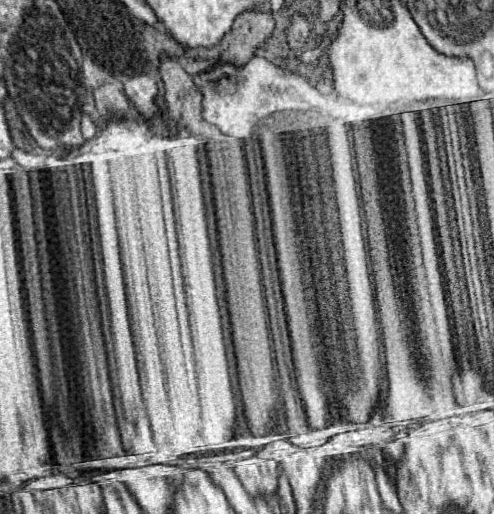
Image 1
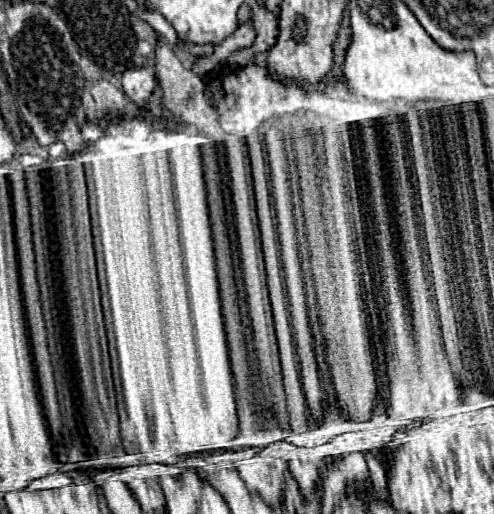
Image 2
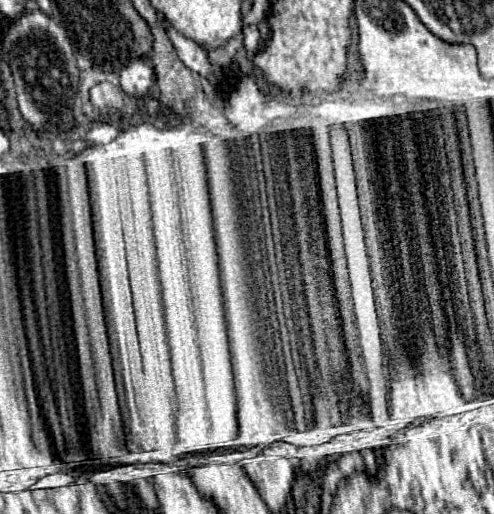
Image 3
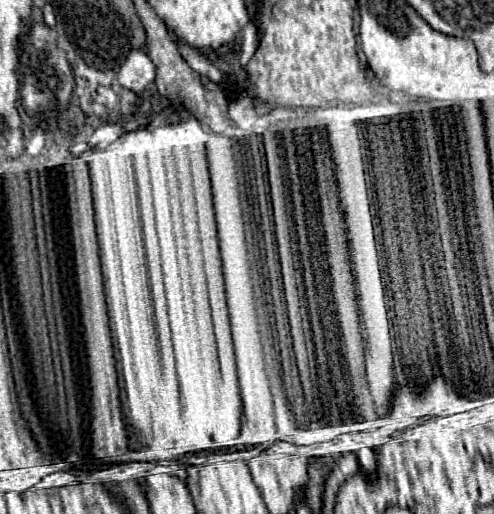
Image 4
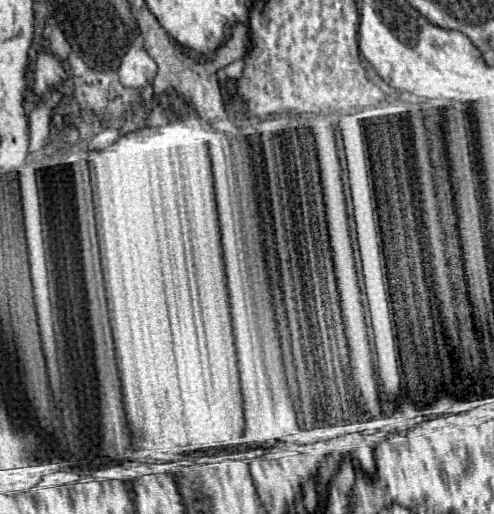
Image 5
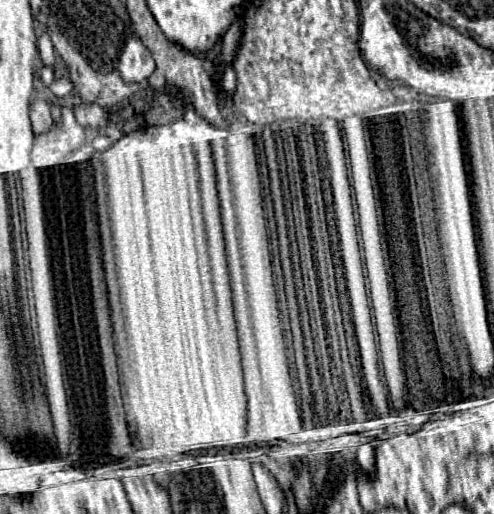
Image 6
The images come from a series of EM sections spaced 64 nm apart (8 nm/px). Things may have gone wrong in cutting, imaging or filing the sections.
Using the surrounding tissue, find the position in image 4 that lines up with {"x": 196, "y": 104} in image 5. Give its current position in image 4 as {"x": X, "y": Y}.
{"x": 196, "y": 104}

